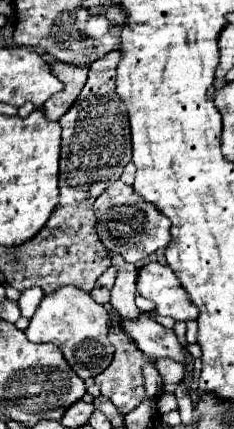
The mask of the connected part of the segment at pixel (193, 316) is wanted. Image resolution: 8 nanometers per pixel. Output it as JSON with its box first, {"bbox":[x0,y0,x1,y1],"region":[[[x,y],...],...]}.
{"bbox":[137,262,197,322],"region":[[[159,262],[145,264],[139,270],[137,290],[143,298],[155,302],[157,316],[171,316],[181,322],[197,320],[197,308],[191,304],[187,292],[169,266]]]}

